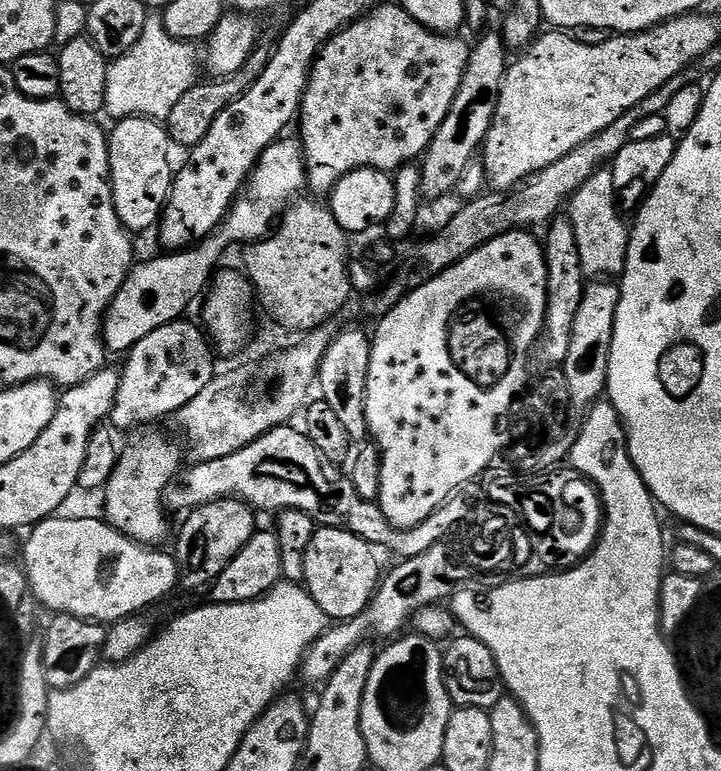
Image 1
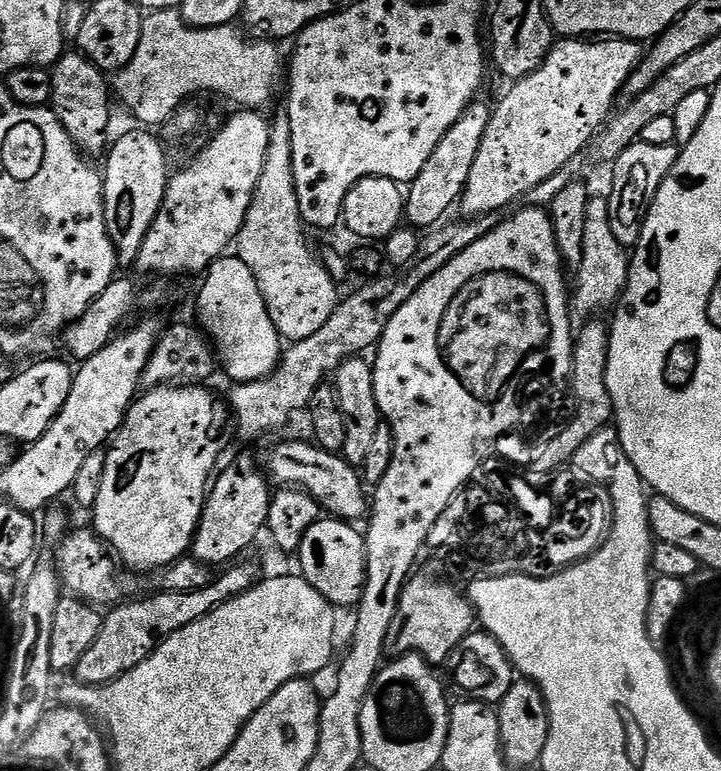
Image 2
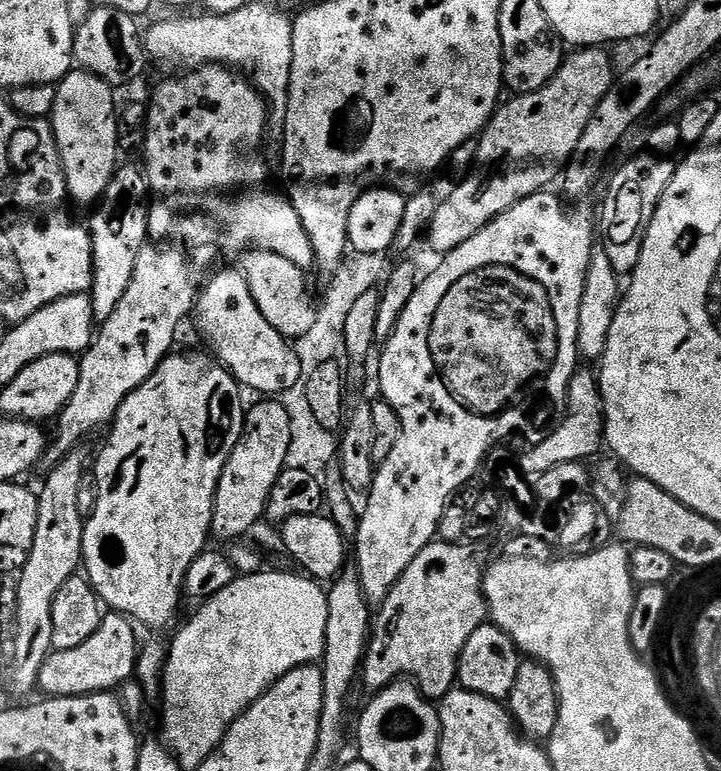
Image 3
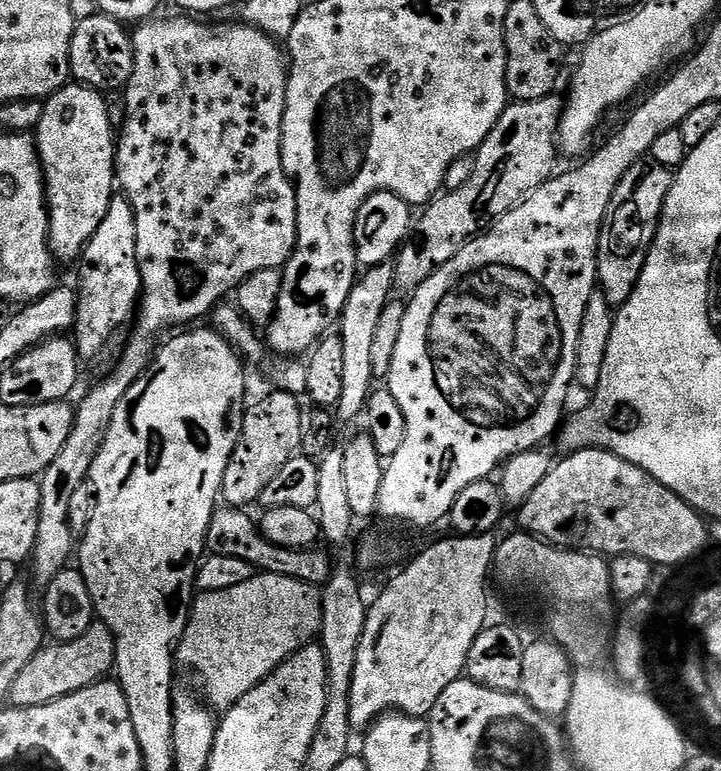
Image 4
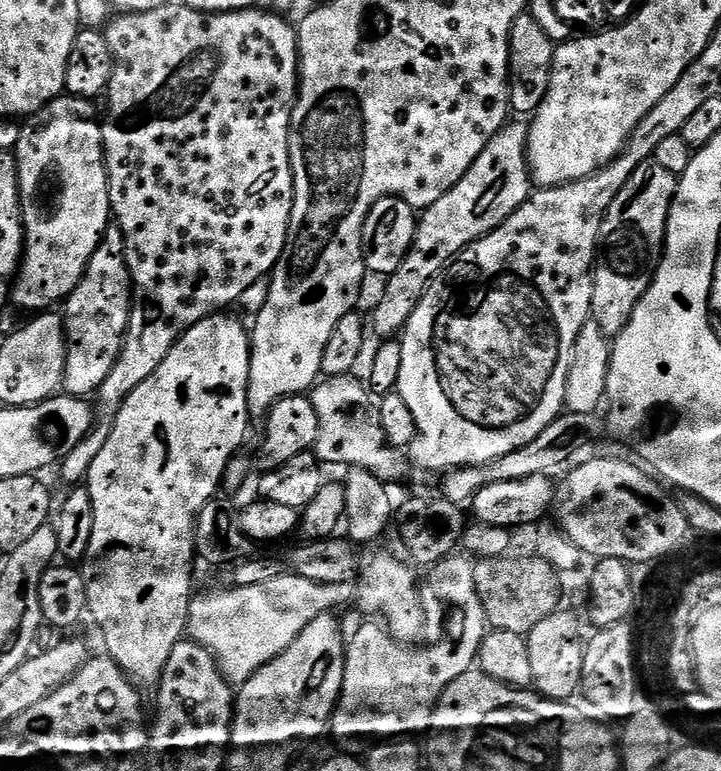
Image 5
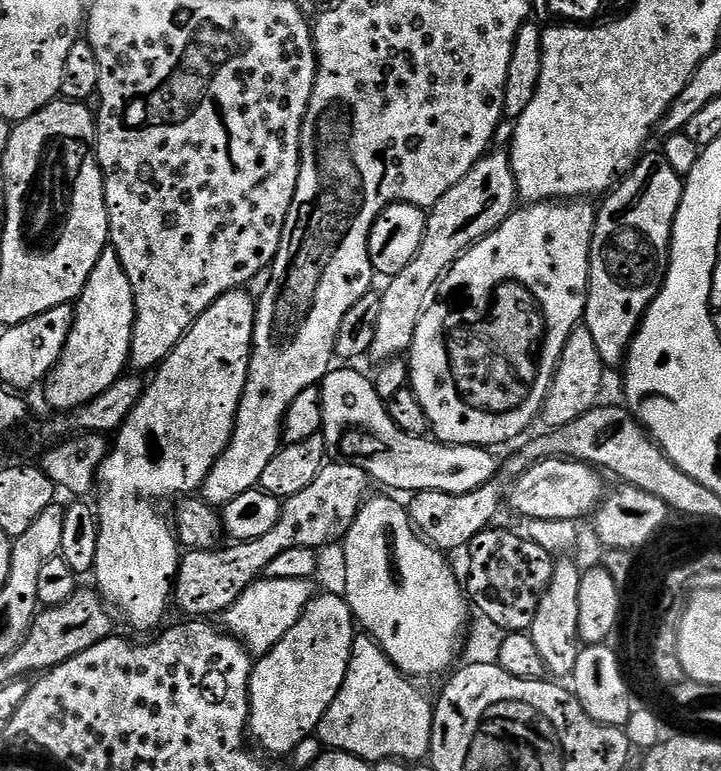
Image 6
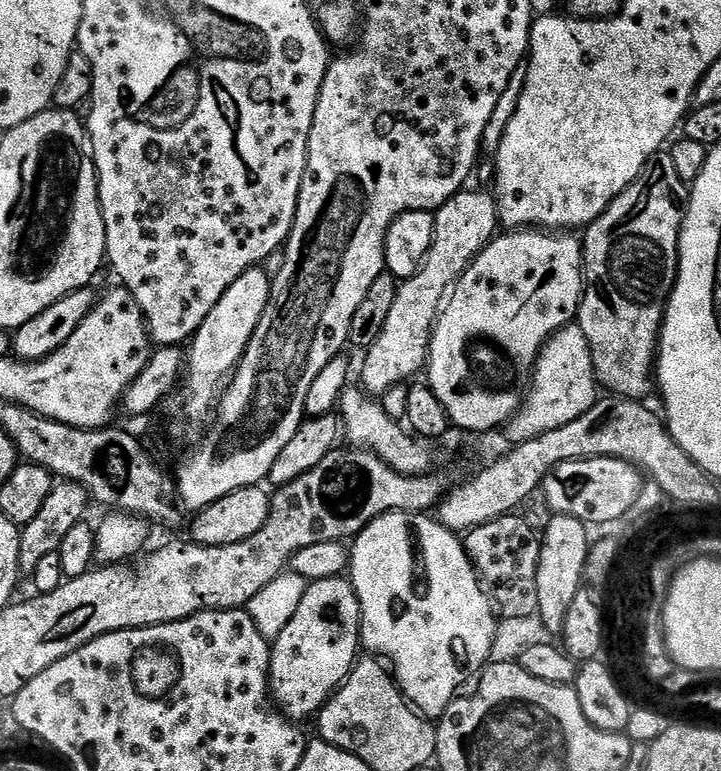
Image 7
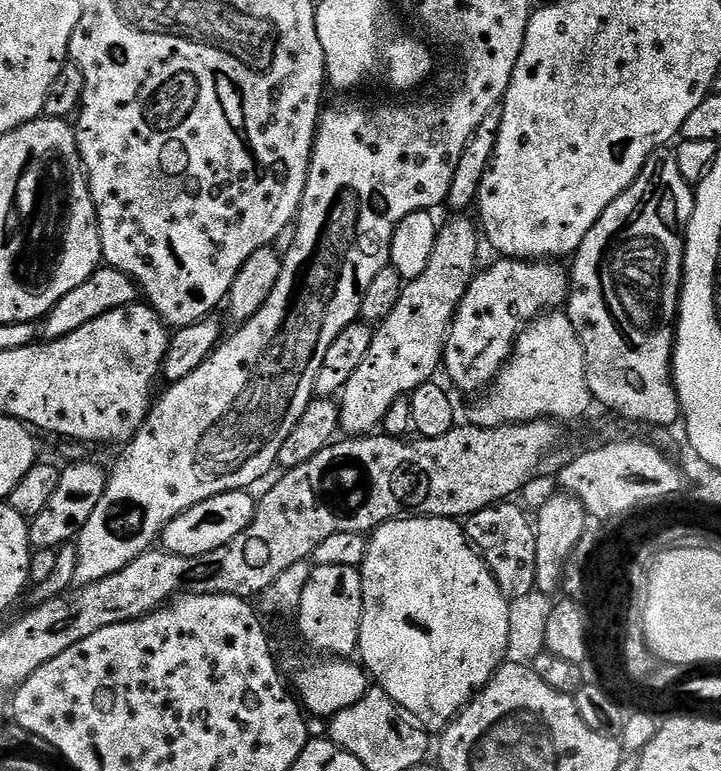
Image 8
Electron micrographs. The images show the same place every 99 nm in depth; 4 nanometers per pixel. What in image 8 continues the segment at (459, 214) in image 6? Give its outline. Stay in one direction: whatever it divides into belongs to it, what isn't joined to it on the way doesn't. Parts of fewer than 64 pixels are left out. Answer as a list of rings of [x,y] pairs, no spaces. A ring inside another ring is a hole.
[[[460,214],[457,220],[449,224],[441,223],[436,233],[434,251],[430,254],[430,262],[418,278],[405,283],[402,294],[398,298],[398,306],[390,310],[387,318],[375,329],[370,350],[366,350],[366,358],[354,370],[350,382],[346,382],[344,391],[339,393],[340,427],[349,437],[367,436],[375,433],[383,425],[386,410],[400,396],[408,396],[418,386],[429,383],[432,376],[441,367],[444,359],[444,342],[448,339],[448,330],[452,327],[452,317],[457,306],[462,302],[473,276],[478,271],[476,259],[482,248],[482,232],[475,219],[467,220],[467,215]]]

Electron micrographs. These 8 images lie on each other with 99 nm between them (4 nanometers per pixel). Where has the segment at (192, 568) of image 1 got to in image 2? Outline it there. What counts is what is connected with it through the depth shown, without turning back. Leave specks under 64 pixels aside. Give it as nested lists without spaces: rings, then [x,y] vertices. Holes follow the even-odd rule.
[[[238,457],[236,464],[222,472],[211,481],[190,549],[191,559],[209,566],[228,566],[237,558],[243,557],[240,555],[259,538],[260,532],[262,536],[265,531],[272,501],[269,481],[261,469],[261,473],[256,469],[256,464],[250,457]]]

